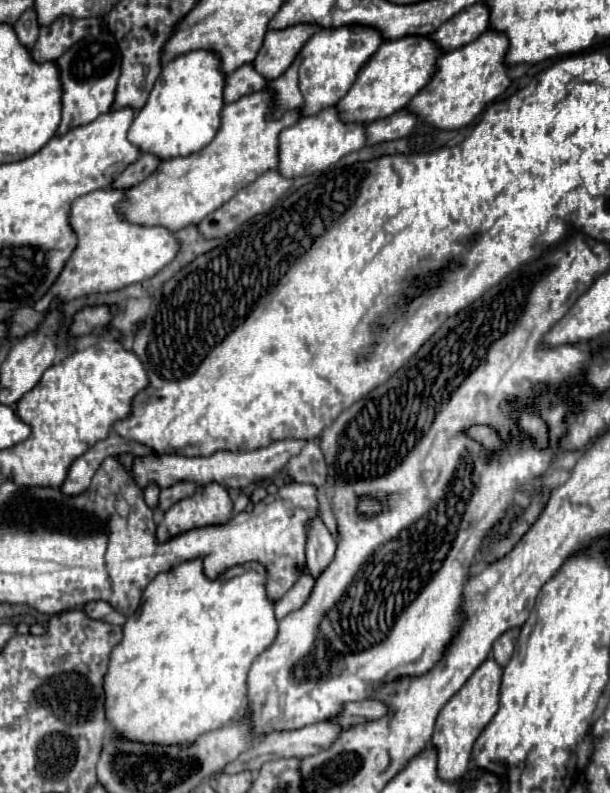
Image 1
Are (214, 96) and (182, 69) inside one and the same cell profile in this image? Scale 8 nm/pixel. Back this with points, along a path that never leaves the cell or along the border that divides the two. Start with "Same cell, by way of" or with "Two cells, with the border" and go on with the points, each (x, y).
Same cell, by way of (216, 92), (204, 93), (197, 81)

